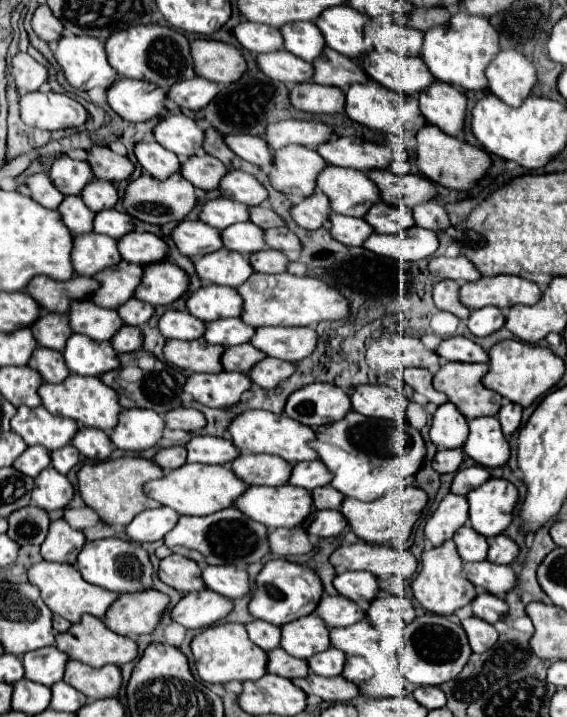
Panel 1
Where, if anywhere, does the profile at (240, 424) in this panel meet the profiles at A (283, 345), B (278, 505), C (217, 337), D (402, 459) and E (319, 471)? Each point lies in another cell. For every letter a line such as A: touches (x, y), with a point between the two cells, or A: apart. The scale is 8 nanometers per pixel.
A: apart
B: apart
C: apart
D: touches (312, 447)
E: touches (305, 460)

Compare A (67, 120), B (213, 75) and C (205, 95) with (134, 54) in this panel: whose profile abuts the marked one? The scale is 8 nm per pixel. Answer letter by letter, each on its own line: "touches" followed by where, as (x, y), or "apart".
A: apart
B: touches (191, 59)
C: touches (180, 80)

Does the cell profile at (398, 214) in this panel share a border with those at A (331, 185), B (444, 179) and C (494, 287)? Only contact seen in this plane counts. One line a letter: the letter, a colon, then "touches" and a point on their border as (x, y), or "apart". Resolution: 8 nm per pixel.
A: touches (369, 208)
B: apart
C: apart

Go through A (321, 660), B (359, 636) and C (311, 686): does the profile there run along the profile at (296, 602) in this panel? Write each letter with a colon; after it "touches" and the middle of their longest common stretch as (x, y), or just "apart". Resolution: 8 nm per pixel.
A: apart
B: apart
C: apart

